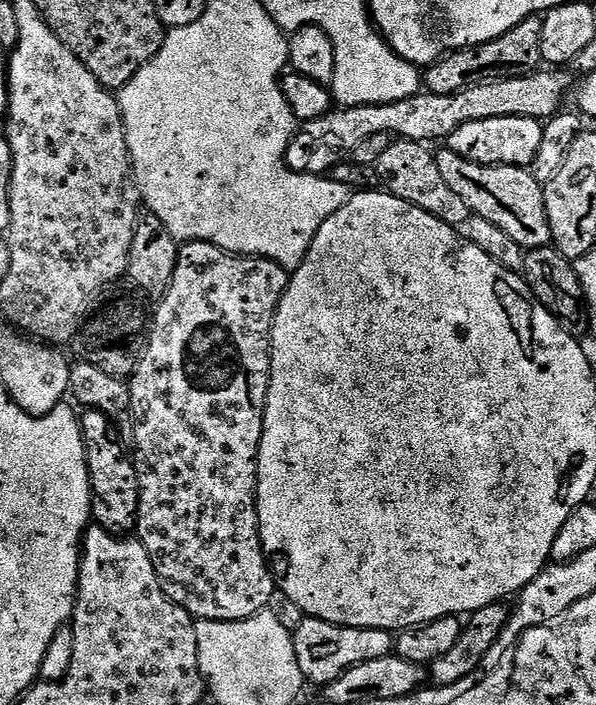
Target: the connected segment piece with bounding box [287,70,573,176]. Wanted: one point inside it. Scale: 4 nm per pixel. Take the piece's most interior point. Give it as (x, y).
(319, 144)

